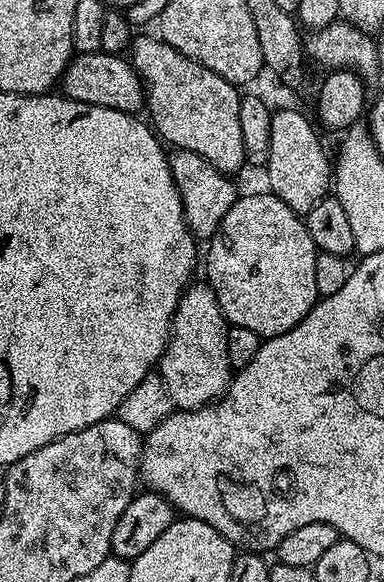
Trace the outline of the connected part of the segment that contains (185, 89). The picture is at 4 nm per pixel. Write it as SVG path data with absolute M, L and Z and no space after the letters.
M141 33L134 38L131 44L131 62L141 76L141 84L145 86L145 107L149 111L147 119L153 130L170 148L199 153L199 157L215 165L215 169L224 175L236 176L236 171L246 166L243 133L239 125L242 92L234 84L219 77L219 73L211 73L211 69L199 65L199 61L183 57L179 49L167 45L160 38L152 39L145 34L149 33Z

